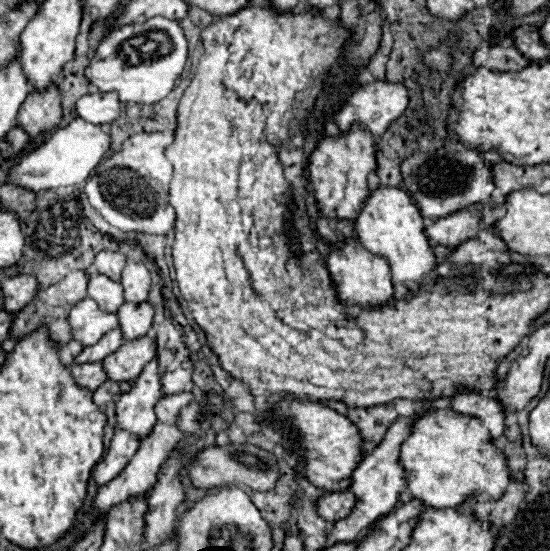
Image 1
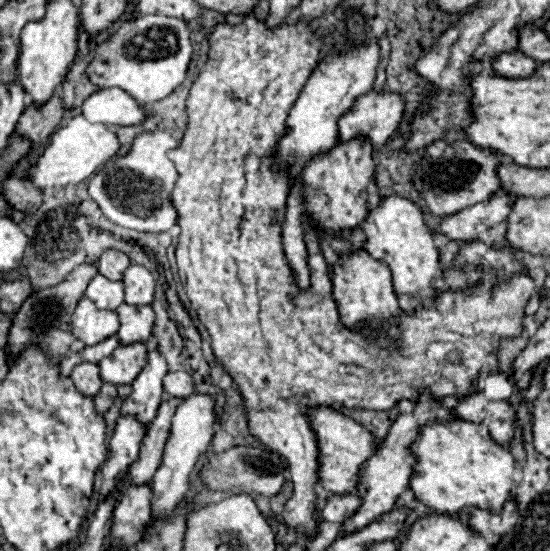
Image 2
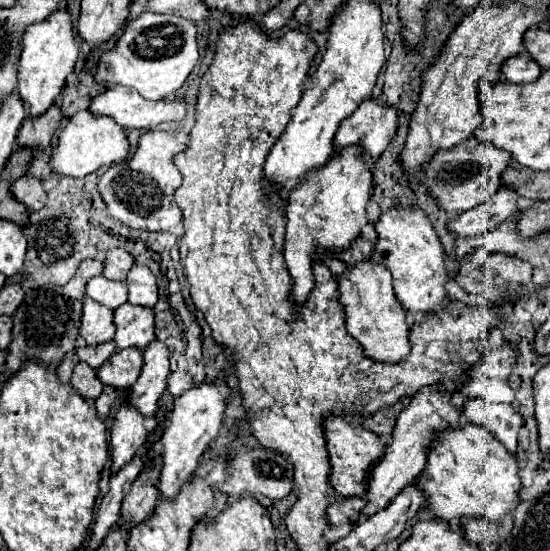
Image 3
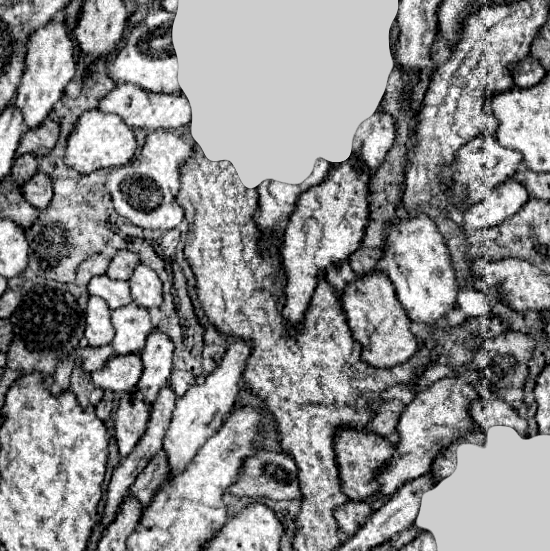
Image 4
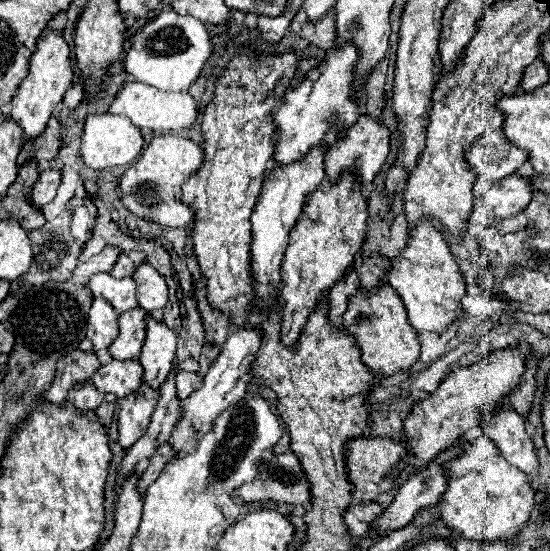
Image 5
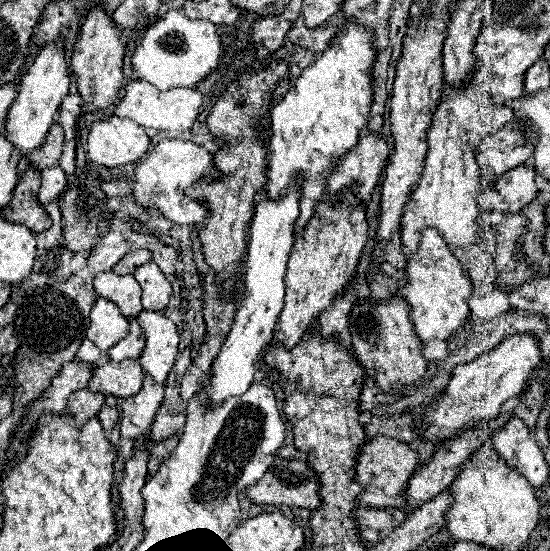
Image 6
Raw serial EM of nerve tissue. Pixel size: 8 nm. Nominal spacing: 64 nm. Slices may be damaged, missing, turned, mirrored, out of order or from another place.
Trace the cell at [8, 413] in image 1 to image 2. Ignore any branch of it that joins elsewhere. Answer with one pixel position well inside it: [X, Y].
[44, 441]

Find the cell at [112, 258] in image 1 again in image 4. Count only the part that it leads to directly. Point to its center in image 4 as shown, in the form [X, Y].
[123, 263]

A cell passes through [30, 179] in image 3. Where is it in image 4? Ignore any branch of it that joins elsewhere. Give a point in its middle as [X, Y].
[39, 192]

